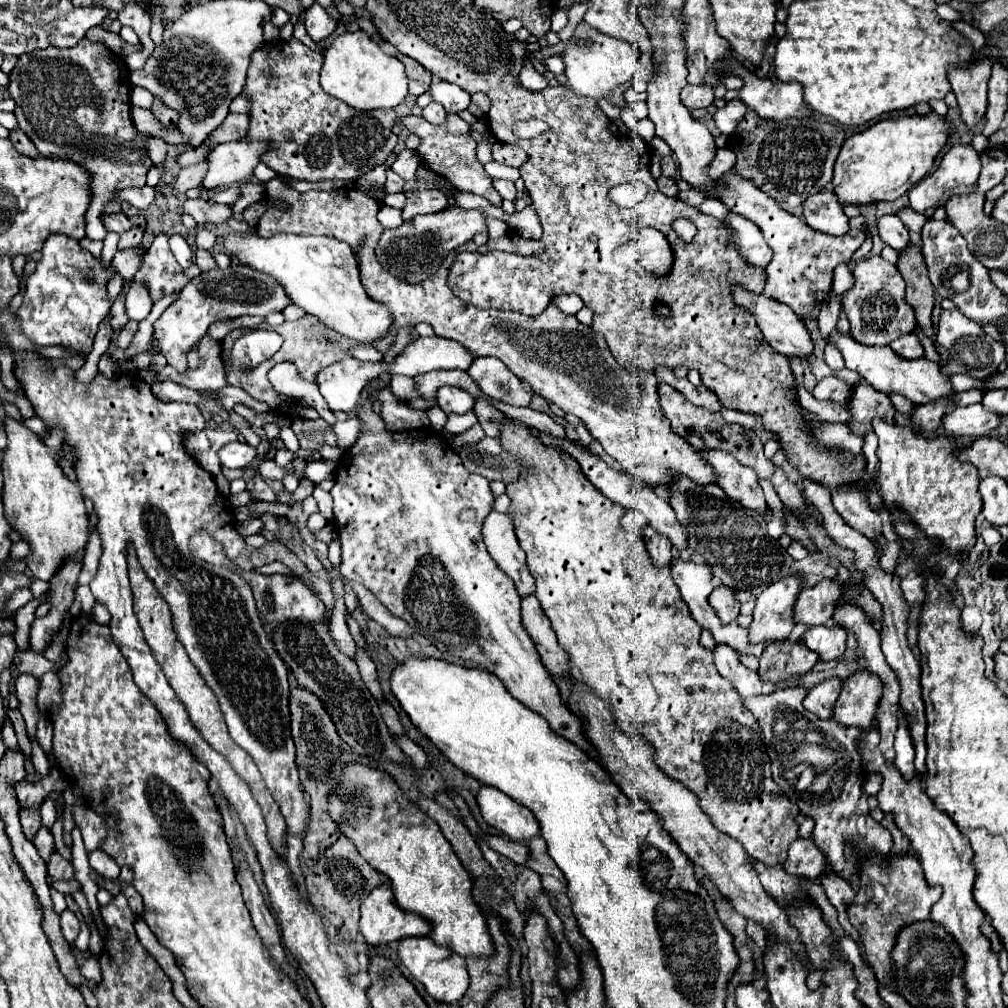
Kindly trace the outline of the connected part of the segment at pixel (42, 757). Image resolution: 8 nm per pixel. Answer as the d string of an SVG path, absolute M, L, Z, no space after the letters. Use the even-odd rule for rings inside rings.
M32 739L30 741L32 744L31 761L36 771L41 776L46 776L51 771L50 766L48 765L48 759L39 744Z

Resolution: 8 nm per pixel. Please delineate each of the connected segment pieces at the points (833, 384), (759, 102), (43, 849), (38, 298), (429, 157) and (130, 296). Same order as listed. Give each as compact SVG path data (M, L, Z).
M824 377L818 381L818 385L814 387L812 395L816 399L828 399L828 401L834 401L834 403L840 403L840 405L846 405L848 403L848 395L852 393L852 387L848 383L844 383L842 379L838 377Z
M730 61L724 67L726 67L726 71L730 75L740 75L744 79L744 87L738 91L740 93L740 99L750 109L754 109L762 119L768 119L768 121L784 121L784 119L790 119L790 117L810 117L812 115L812 111L804 103L804 89L800 87L800 83L796 83L796 81L784 83L784 81L772 79L772 77L758 77L756 73L744 69L738 61Z
M42 827L42 829L36 833L34 845L36 845L36 849L38 849L40 857L42 857L42 859L46 861L46 865L48 865L50 851L52 851L52 847L54 847L54 839L52 839L52 833L50 833L46 827Z
M50 235L42 247L42 259L36 265L36 271L26 281L26 295L18 309L18 321L20 321L22 333L34 345L60 345L70 349L72 353L88 355L92 351L98 325L106 319L112 307L112 299L106 291L106 285L114 275L116 275L116 269L112 265L102 265L100 257L94 257L88 249L84 249L72 237Z
M406 115L406 117L400 117L400 123L402 123L404 129L408 129L408 133L422 137L416 153L420 157L420 163L426 169L430 169L432 173L448 179L460 191L482 195L496 207L502 205L502 199L500 199L498 191L492 187L492 177L484 171L484 165L476 159L476 141L470 137L470 125L466 121L462 121L458 115L448 115L446 123L432 125L422 117Z
M130 283L130 289L126 293L126 311L132 321L142 321L150 315L152 309L152 299L148 295L148 287L144 283Z

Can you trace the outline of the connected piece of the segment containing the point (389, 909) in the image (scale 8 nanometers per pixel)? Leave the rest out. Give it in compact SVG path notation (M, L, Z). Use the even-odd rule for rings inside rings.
M388 883L376 887L362 903L360 931L370 945L400 941L404 937L426 937L430 929L432 925L426 919L396 905Z

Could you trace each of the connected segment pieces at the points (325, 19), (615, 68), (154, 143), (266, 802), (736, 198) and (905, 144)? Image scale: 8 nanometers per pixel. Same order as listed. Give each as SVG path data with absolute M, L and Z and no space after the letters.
M312 3L306 9L306 31L314 41L324 41L328 35L334 33L336 29L336 21L328 17L328 13L324 11L324 7L320 7L318 3Z
M580 21L578 27L574 29L572 39L568 41L568 47L564 49L564 63L568 85L576 95L586 95L592 99L608 99L610 91L616 85L628 83L632 79L638 65L638 53L626 41L608 37L596 31L594 27L588 27L588 23Z
M150 136L146 140L147 153L154 165L161 165L166 159L168 144L161 138Z
M128 545L128 575L130 575L130 585L132 585L132 591L134 591L134 613L140 621L140 627L144 631L144 637L148 639L148 645L152 649L152 655L154 659L158 659L158 665L162 667L170 687L174 689L176 697L180 699L180 703L184 703L186 711L188 711L188 717L190 721L194 723L194 727L198 729L198 733L202 735L202 739L214 749L218 751L220 755L226 757L226 761L232 765L232 769L236 771L236 775L240 775L250 791L252 791L252 797L256 797L256 803L262 807L262 815L266 819L266 835L268 835L268 841L272 843L274 851L278 851L278 855L282 857L284 855L284 849L286 849L286 821L278 809L278 803L274 801L274 797L270 795L254 759L240 747L232 741L232 737L228 735L228 729L226 729L226 721L224 721L224 715L218 707L218 701L216 701L216 695L212 693L212 689L206 687L200 671L194 667L194 663L190 661L190 657L186 655L184 651L184 645L176 639L176 633L174 633L174 627L172 627L172 611L168 607L168 603L164 603L164 599L160 597L160 593L156 591L154 583L146 577L146 573L142 571L138 559L136 559L136 553L134 553L134 547Z
M732 171L726 173L720 179L720 199L728 205L728 209L746 215L750 221L754 221L764 239L770 243L770 249L774 251L772 261L766 267L766 287L764 295L788 305L800 319L818 319L818 313L822 309L822 301L826 293L832 287L832 271L838 263L848 263L854 251L862 245L866 239L866 233L860 229L852 229L842 237L824 235L820 231L810 229L806 223L802 223L798 217L786 213L778 207L776 201L772 201L766 193L762 193L754 183L748 179L734 175Z
M936 113L924 117L884 119L862 133L848 137L834 163L832 193L842 205L870 205L876 201L896 201L910 191L932 167L934 157L948 141L950 125Z

